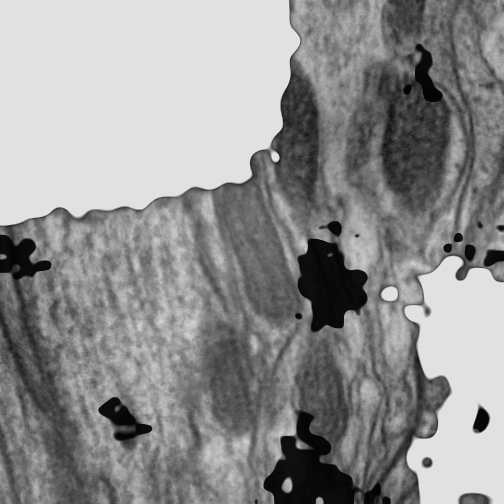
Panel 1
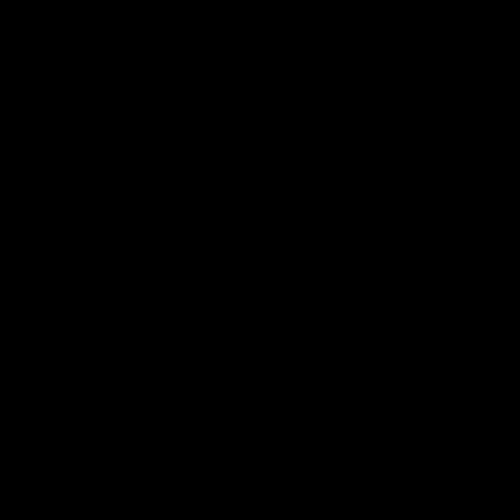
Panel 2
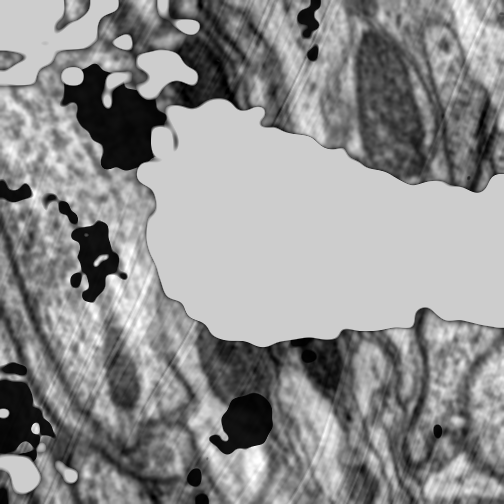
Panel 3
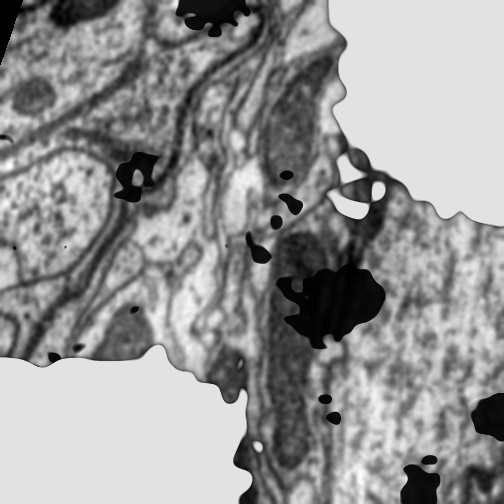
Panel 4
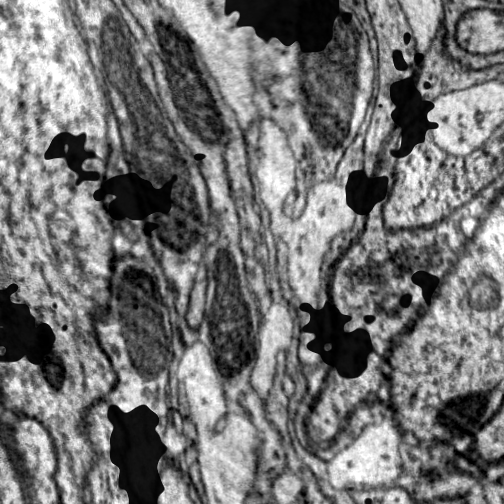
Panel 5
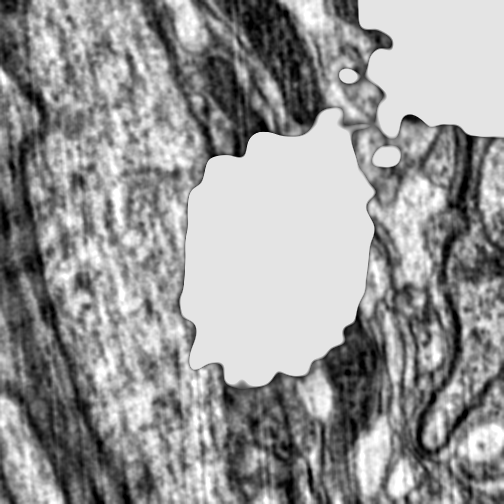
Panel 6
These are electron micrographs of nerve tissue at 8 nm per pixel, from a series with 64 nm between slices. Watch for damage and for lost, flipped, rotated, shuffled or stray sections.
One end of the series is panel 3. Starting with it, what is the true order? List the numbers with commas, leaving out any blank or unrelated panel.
3, 5, 1, 4, 6

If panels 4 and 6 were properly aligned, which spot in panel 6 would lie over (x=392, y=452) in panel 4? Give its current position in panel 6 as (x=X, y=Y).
(x=121, y=104)

